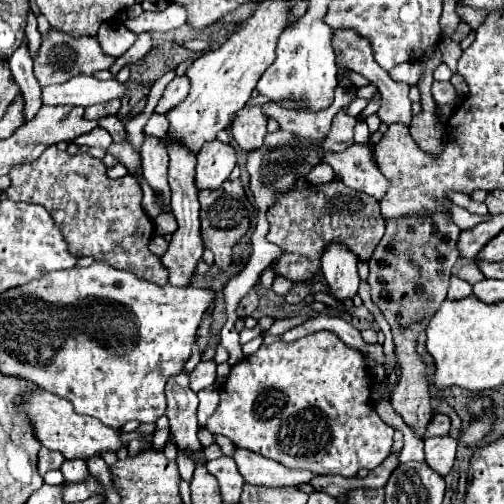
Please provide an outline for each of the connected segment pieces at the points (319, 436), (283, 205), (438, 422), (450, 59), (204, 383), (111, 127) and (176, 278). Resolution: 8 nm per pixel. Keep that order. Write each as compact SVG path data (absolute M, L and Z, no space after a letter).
M318 331L318 333L312 333L312 335L306 335L302 339L296 339L296 341L276 341L276 343L264 343L254 355L250 357L244 357L240 363L236 363L226 379L226 383L222 383L218 387L218 393L220 393L220 403L216 407L216 411L212 413L212 417L208 419L206 423L206 429L210 433L216 433L216 435L226 435L236 447L240 449L248 449L248 451L254 451L254 453L260 453L268 459L274 459L278 463L282 463L284 467L290 467L290 469L308 469L308 471L314 471L318 475L342 475L342 477L354 477L360 469L376 469L388 455L390 455L390 449L392 449L392 435L394 435L394 429L390 425L386 425L378 413L374 411L372 407L372 399L370 399L370 393L372 393L372 379L368 375L368 369L366 369L366 363L364 363L364 355L356 349L350 349L348 345L342 343L342 339L338 339L334 333L330 331Z
M304 179L296 183L296 189L282 195L278 203L268 211L270 231L266 239L280 247L282 255L272 263L276 275L294 283L310 281L320 271L320 255L324 247L340 243L348 247L360 261L370 261L378 241L384 235L384 219L380 205L366 193L346 187L342 181L330 181L320 187L306 185Z
M438 413L438 415L434 415L434 419L430 421L430 425L428 425L428 431L426 431L426 435L424 435L424 437L448 435L448 431L450 431L450 417L448 417L448 415L442 415L442 413Z
M446 39L438 47L442 52L443 62L450 67L453 73L456 73L458 60L463 53L459 44L451 39Z
M200 361L196 369L190 373L190 389L194 393L202 391L204 387L210 387L216 383L216 363L214 361Z
M109 115L98 120L98 125L109 132L113 142L120 142L126 137L124 124L118 119L117 115Z
M170 143L168 145L168 155L170 155L170 173L168 173L168 181L170 181L170 189L172 189L172 213L178 221L178 229L172 235L170 247L168 251L160 257L160 263L164 263L164 267L170 271L170 283L178 285L178 287L186 287L190 285L190 279L196 271L196 261L202 257L204 253L204 243L200 237L200 219L198 219L198 211L200 211L200 203L198 203L198 189L194 185L194 169L196 169L196 157L176 145Z

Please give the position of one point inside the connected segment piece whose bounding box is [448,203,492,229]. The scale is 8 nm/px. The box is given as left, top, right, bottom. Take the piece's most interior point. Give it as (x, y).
(464, 219)

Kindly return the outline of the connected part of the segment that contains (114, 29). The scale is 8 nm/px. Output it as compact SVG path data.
M102 23L98 31L98 41L104 47L104 53L112 57L124 55L136 39L138 35L128 31L122 23Z

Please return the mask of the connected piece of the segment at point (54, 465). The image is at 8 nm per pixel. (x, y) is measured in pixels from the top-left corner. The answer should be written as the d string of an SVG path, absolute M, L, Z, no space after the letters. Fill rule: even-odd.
M46 447L40 449L38 453L38 473L44 475L46 471L52 471L52 469L60 469L60 465L64 463L64 455L60 455L58 451L50 451Z

